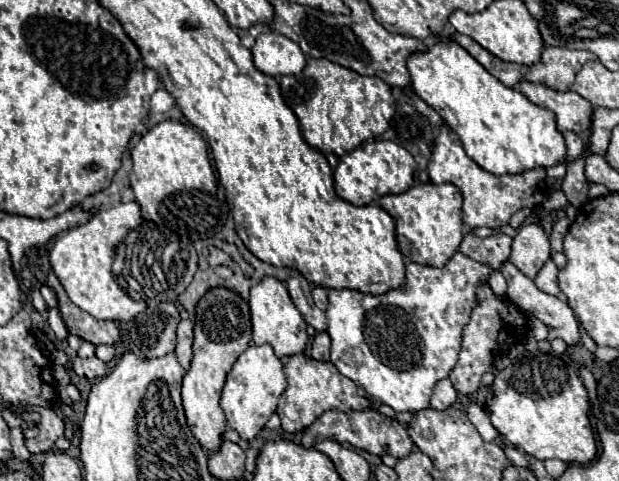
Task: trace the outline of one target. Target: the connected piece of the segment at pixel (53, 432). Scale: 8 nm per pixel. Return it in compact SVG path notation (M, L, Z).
M39 409L41 421L37 423L39 435L33 439L27 439L27 449L31 453L45 453L55 445L55 439L63 435L63 419L53 409Z

